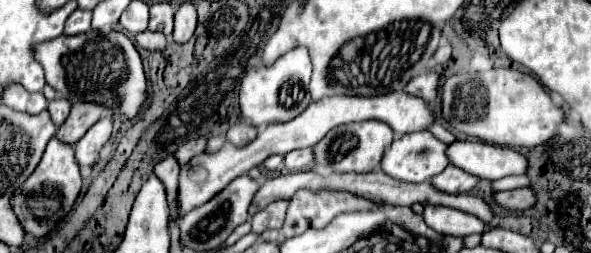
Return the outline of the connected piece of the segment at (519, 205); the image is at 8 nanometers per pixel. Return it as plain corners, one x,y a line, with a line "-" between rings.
516,188
508,192
494,192
496,204
506,210
526,210
534,204
534,192
530,188

